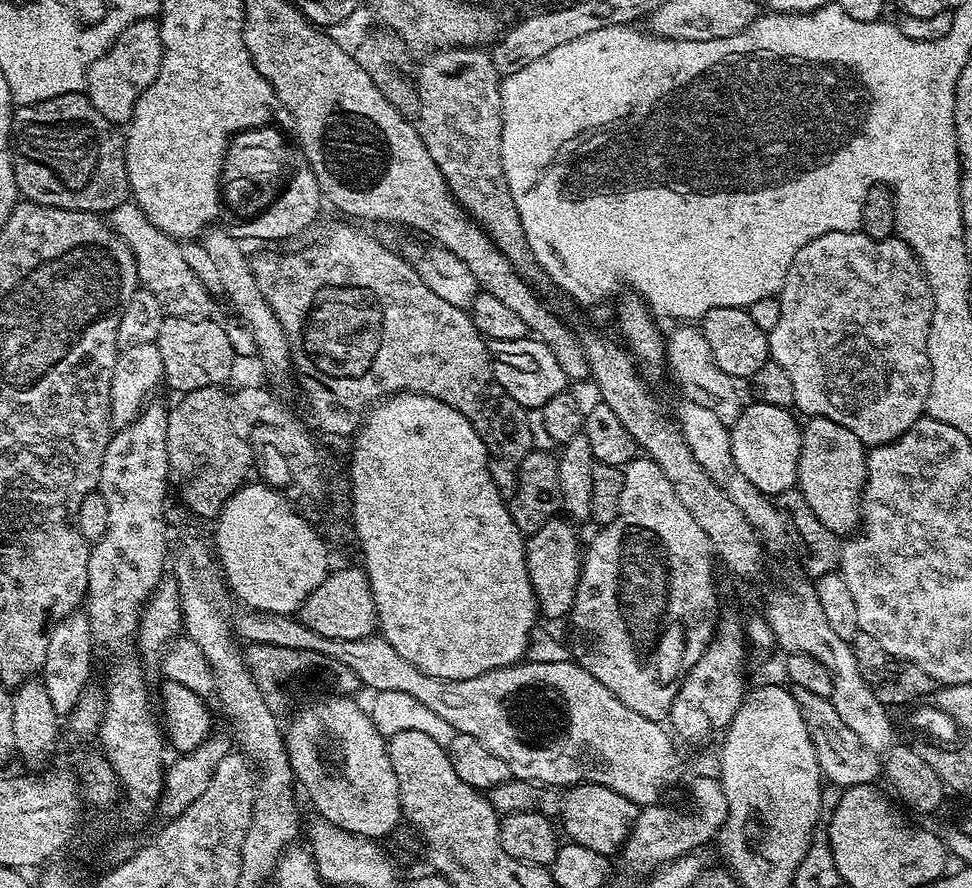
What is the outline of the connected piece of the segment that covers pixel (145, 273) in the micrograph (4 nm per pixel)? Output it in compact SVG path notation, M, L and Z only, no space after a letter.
M134 202L119 204L114 211L107 213L108 224L130 246L136 259L136 279L154 298L158 298L161 308L170 316L203 317L212 308L210 293L202 282L198 282L198 274L186 266L182 259L180 244L167 236Z

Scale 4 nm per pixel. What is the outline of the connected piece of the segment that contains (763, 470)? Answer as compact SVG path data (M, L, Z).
M752 402L749 408L748 405L741 407L740 417L730 425L732 434L730 450L734 454L734 462L738 470L746 478L750 478L750 482L754 482L754 486L758 486L758 490L769 498L776 497L779 492L797 487L798 458L802 450L802 434L800 433L802 424L799 419L796 421L795 418L797 419L789 409Z

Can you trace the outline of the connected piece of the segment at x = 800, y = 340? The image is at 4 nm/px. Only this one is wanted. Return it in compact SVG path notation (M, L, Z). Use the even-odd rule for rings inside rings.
M857 230L855 232L827 232L806 242L806 246L802 246L802 250L794 254L794 262L790 262L786 282L778 293L782 314L778 317L774 330L768 333L768 350L771 359L776 360L778 366L782 366L782 370L786 370L786 375L790 377L790 382L794 386L795 411L804 412L805 417L830 418L830 422L838 422L838 426L846 426L846 430L858 434L858 438L866 446L888 444L906 430L910 430L914 422L922 419L928 406L932 381L928 339L930 338L930 318L934 314L934 298L930 290L930 282L926 282L926 274L920 265L920 257L912 251L907 239L896 239L875 240L867 236L864 231Z

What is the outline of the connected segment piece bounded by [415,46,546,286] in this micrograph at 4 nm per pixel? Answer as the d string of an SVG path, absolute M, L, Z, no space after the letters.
M483 47L440 48L433 52L436 53L421 68L419 65L415 73L422 142L426 142L430 158L442 170L449 191L467 215L502 250L519 276L533 286L540 286L546 277L530 250L530 242L526 242L502 166L502 78Z

